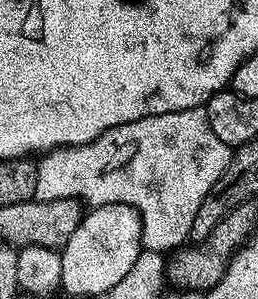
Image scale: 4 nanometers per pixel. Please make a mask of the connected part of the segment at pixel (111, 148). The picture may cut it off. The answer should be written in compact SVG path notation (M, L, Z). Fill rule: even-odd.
M204 108L175 111L167 115L151 115L147 119L135 119L135 123L123 123L119 127L111 127L103 135L99 135L94 141L86 145L66 145L63 149L49 150L36 162L35 198L39 201L54 201L55 199L71 199L74 197L89 207L99 205L126 205L131 207L141 217L142 250L149 252L150 249L153 253L168 255L189 241L191 223L195 223L195 215L199 211L199 206L203 203L203 199L207 199L207 191L211 191L211 187L215 187L215 183L219 183L219 179L223 175L223 171L227 171L233 155L234 150L230 145L223 143L223 139L219 139L219 135L215 135L215 131L211 131L211 123L207 119Z

